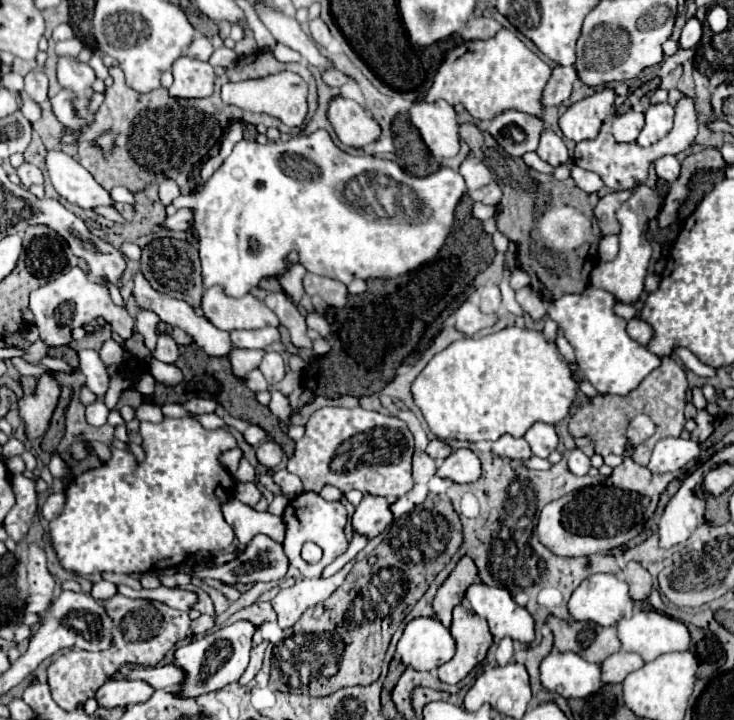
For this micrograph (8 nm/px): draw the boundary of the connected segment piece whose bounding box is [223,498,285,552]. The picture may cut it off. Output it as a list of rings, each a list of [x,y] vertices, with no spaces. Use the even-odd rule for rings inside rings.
[[[231,498],[223,506],[225,520],[235,528],[237,540],[239,540],[239,552],[245,550],[245,546],[251,542],[255,534],[267,534],[275,542],[283,542],[285,538],[285,524],[279,516],[273,516],[269,512],[257,512],[251,506],[239,502],[237,498]]]

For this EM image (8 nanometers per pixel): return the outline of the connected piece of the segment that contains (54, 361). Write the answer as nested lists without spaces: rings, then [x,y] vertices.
[[[45,356],[43,360],[41,360],[41,364],[45,366],[45,368],[49,368],[49,370],[57,370],[57,372],[71,372],[71,366],[65,362],[65,360],[59,360],[59,358],[49,358],[49,356]]]

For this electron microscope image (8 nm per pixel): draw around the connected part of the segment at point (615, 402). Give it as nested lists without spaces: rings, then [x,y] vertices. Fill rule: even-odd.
[[[663,358],[663,364],[657,370],[653,370],[647,376],[647,380],[641,382],[635,390],[631,390],[627,396],[599,394],[593,398],[585,398],[569,420],[569,432],[571,432],[571,436],[583,436],[583,434],[593,436],[595,452],[601,456],[607,456],[609,452],[621,456],[619,452],[623,452],[623,448],[625,448],[625,430],[627,430],[631,418],[635,414],[649,414],[651,420],[657,424],[657,432],[647,442],[643,442],[633,454],[633,458],[639,464],[647,466],[655,442],[661,438],[667,438],[667,436],[677,438],[681,434],[681,430],[685,428],[685,416],[683,416],[685,390],[687,390],[687,378],[685,378],[683,368],[677,362],[673,362],[671,358]],[[655,384],[661,384],[661,388],[657,388],[653,392]],[[663,386],[665,386],[665,390],[663,390]]]

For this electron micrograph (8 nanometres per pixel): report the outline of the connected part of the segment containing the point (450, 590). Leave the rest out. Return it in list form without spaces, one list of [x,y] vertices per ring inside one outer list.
[[[463,556],[455,570],[449,574],[449,578],[441,584],[441,588],[435,594],[433,600],[433,610],[435,610],[435,618],[449,628],[451,626],[451,610],[461,604],[465,590],[475,582],[477,578],[477,566],[469,556]]]

